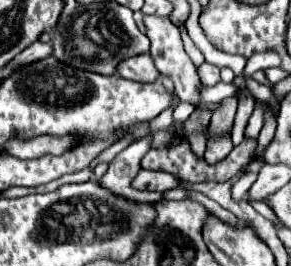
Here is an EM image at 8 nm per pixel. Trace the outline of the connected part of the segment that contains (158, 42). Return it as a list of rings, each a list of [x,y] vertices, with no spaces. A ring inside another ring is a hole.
[[[143,16],[143,20],[145,20],[145,26],[147,26],[147,38],[151,40],[151,56],[153,56],[153,62],[157,66],[157,70],[161,74],[171,76],[171,80],[175,82],[175,92],[177,92],[181,102],[189,102],[193,106],[199,106],[201,104],[201,96],[199,96],[201,82],[199,82],[199,76],[197,76],[195,64],[191,62],[191,58],[183,50],[183,42],[181,42],[179,30],[171,24],[169,18]]]

